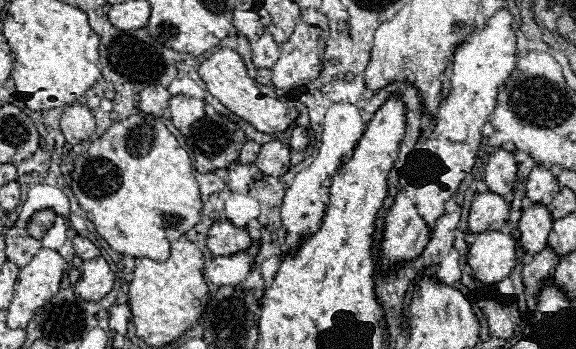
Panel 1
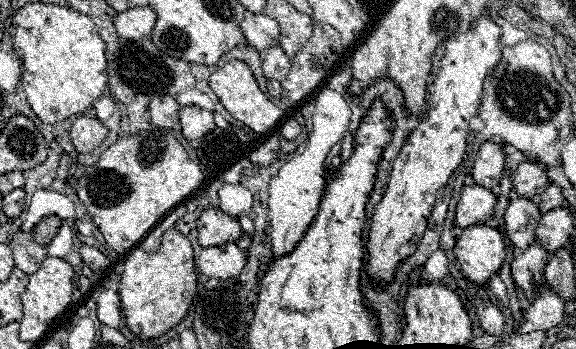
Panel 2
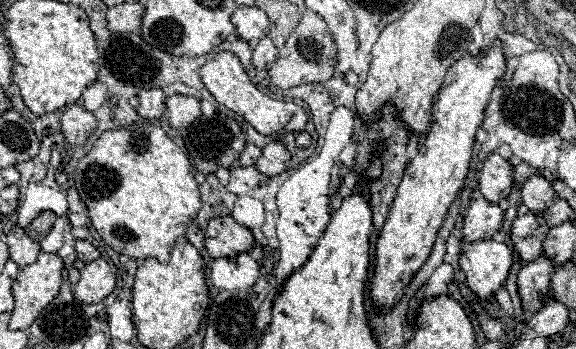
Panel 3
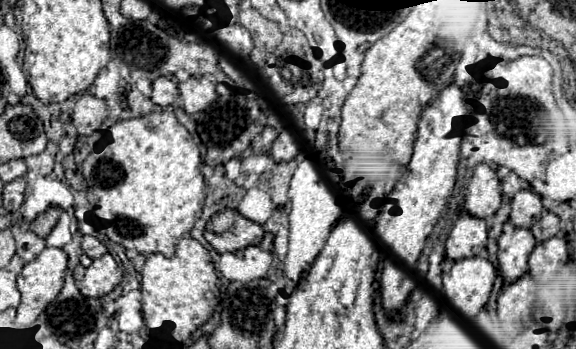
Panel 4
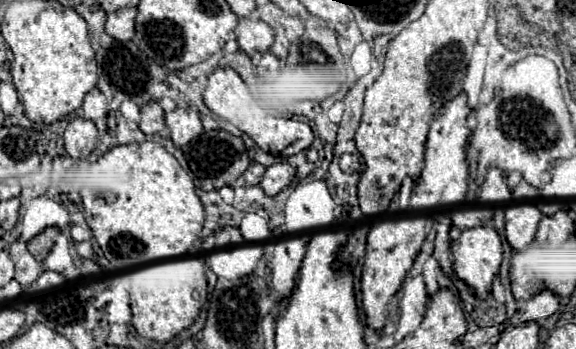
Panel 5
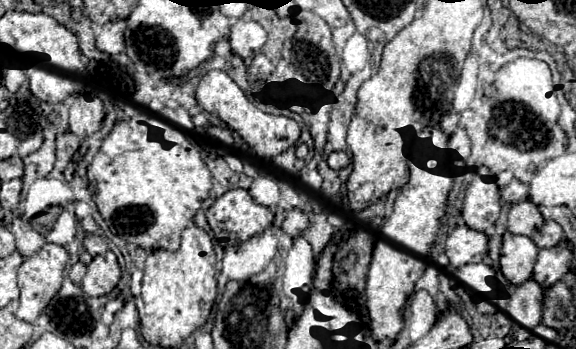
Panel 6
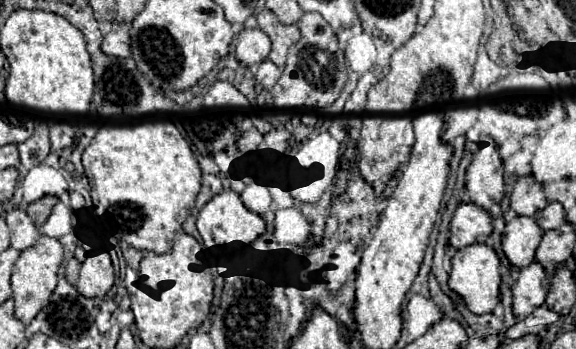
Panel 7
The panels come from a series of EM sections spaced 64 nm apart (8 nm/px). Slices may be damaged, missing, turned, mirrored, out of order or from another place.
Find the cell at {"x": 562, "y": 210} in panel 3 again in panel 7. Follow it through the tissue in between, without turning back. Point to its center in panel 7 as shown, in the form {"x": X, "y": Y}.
{"x": 552, "y": 219}

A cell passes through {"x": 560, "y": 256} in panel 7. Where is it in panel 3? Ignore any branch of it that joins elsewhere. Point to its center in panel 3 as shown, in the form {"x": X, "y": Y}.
{"x": 563, "y": 240}

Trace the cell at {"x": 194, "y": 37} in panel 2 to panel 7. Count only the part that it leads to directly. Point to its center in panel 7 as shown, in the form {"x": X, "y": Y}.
{"x": 176, "y": 40}

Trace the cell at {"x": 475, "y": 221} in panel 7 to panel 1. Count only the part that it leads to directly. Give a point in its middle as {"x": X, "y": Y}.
{"x": 490, "y": 212}

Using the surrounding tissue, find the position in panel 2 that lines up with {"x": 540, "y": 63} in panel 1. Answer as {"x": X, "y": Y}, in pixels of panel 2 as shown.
{"x": 530, "y": 53}

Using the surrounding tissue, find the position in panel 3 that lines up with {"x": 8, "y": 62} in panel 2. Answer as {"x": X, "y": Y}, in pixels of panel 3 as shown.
{"x": 1, "y": 55}

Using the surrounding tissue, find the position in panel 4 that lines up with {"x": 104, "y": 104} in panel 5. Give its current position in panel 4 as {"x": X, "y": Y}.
{"x": 115, "y": 82}

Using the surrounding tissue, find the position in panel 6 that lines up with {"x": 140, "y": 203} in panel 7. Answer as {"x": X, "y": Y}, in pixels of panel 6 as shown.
{"x": 148, "y": 205}

